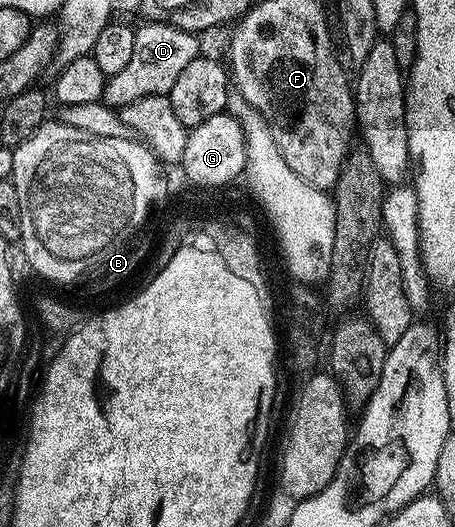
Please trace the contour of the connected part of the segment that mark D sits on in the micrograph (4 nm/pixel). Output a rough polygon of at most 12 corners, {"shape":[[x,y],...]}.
{"shape":[[140,24],[125,71],[109,77],[116,111],[145,95],[168,96],[201,53],[196,34]]}

